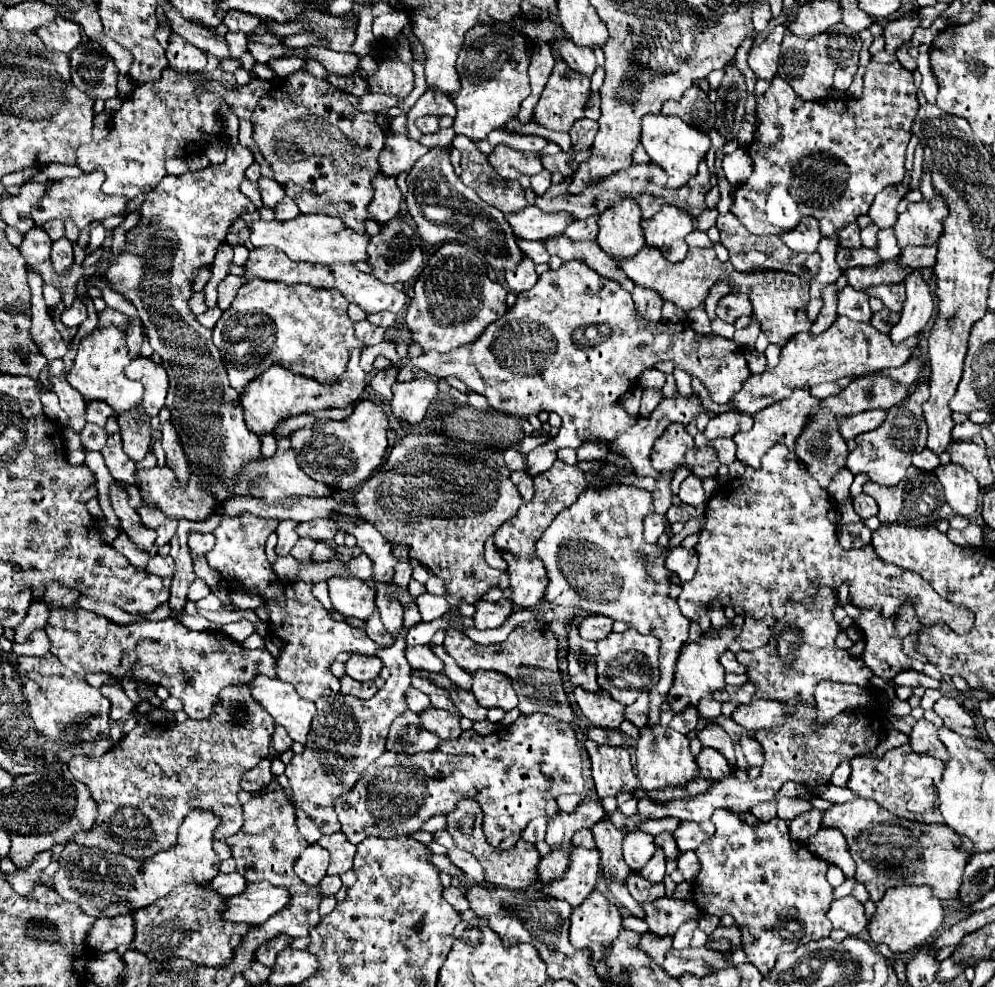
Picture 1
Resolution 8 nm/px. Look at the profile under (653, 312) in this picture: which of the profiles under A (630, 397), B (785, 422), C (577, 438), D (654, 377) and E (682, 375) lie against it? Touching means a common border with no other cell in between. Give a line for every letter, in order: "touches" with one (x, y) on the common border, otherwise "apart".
A: apart
B: apart
C: touches (641, 313)
D: apart
E: apart

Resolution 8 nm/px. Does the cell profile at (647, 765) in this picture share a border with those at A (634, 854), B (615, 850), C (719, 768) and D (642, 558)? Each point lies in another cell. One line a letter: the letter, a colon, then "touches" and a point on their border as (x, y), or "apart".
A: apart
B: apart
C: touches (697, 765)
D: touches (650, 728)

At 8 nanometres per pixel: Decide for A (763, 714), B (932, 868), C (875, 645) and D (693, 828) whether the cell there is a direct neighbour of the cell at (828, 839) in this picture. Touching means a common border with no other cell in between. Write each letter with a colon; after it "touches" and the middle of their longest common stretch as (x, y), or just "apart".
A: apart
B: touches (846, 845)
C: apart
D: apart

